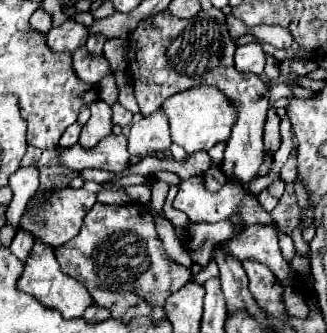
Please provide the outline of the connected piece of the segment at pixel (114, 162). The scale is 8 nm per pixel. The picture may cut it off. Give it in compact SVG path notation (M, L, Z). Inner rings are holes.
M107 136L99 148L83 150L81 146L73 146L71 150L61 150L61 162L67 168L83 170L83 168L99 168L113 174L121 174L129 166L129 152L125 148L125 136Z

